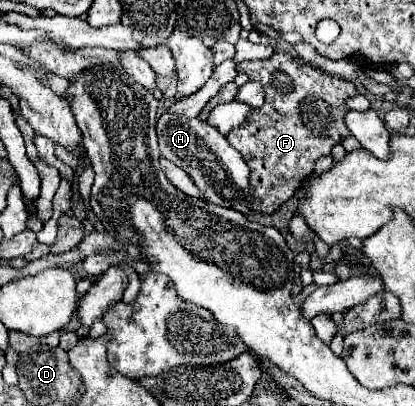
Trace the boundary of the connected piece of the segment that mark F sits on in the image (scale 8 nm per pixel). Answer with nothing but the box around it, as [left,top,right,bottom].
[227,51,359,213]

